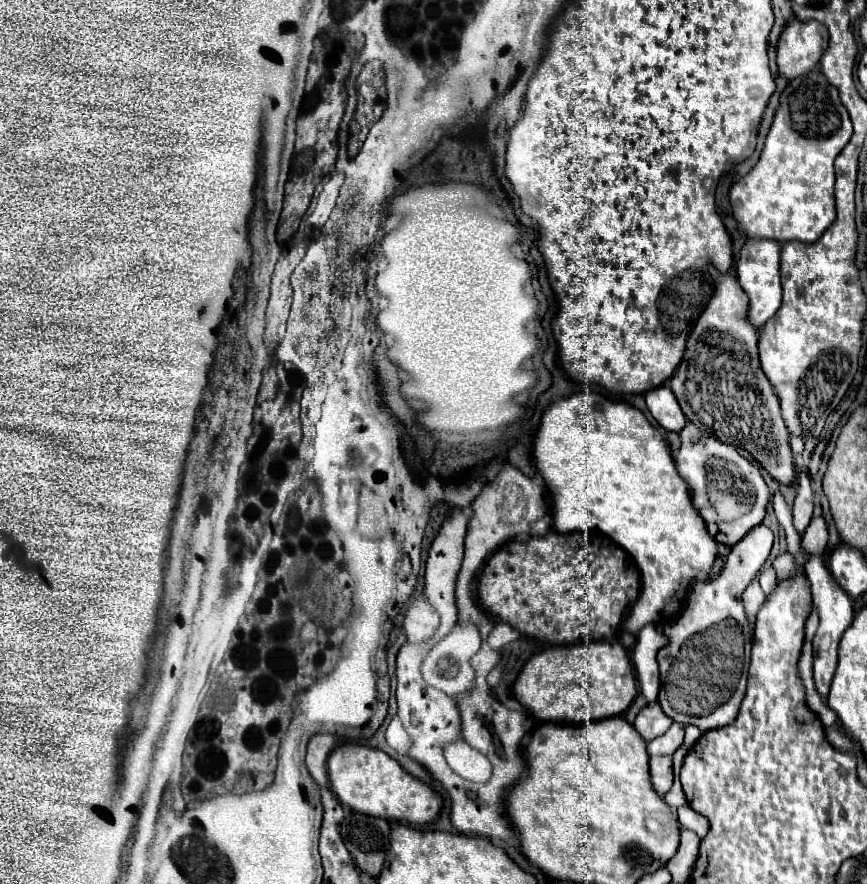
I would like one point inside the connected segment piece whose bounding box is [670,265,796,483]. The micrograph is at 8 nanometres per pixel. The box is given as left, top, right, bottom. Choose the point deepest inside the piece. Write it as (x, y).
(719, 384)

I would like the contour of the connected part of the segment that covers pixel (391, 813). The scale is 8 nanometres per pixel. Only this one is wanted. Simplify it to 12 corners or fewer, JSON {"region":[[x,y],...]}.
{"region":[[340,745],[328,757],[340,803],[424,825],[442,799],[388,753]]}

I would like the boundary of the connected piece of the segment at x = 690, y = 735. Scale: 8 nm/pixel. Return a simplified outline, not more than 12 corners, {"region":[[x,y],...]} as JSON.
{"region":[[694,725],[684,727],[684,745],[686,749],[698,741],[702,735]]}

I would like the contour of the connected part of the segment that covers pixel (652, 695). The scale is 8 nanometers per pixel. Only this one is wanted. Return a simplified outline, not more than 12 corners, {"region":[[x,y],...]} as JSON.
{"region":[[646,625],[632,653],[638,689],[658,697],[656,651],[666,645],[662,625]]}

